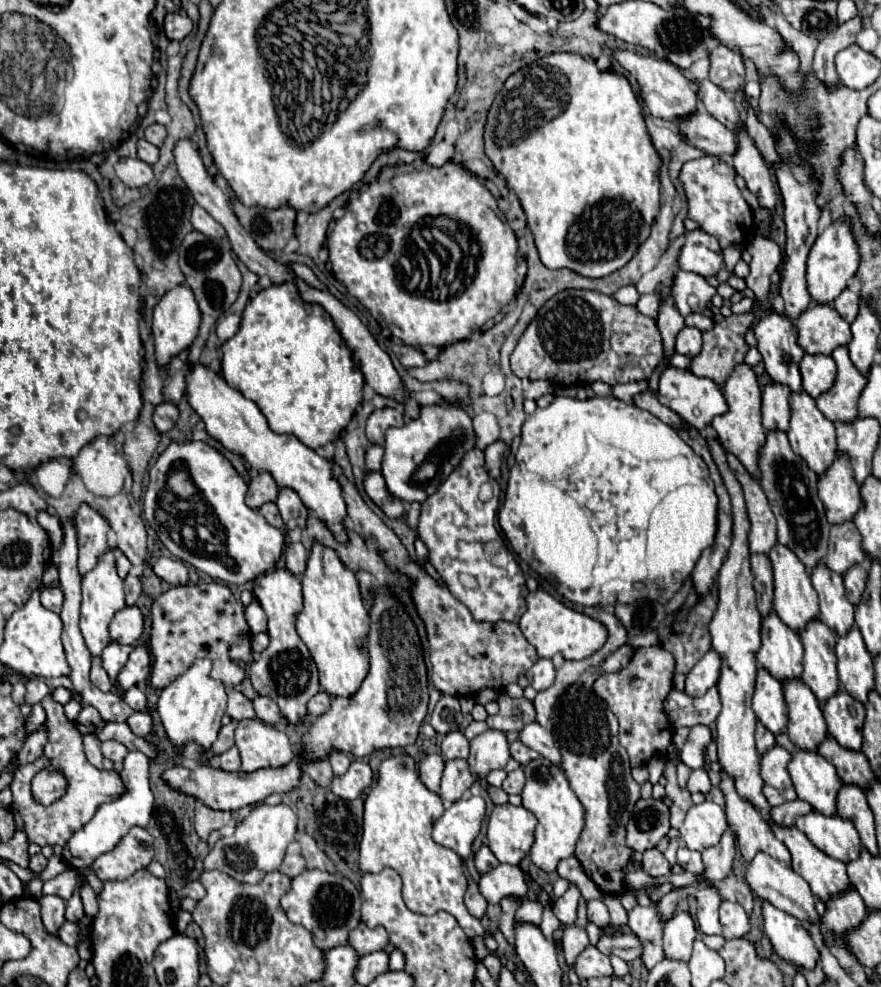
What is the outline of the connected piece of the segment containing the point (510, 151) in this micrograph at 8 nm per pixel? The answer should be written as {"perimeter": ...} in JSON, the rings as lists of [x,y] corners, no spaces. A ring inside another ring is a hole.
{"perimeter":[[[553,53],[553,55],[541,57],[535,63],[519,69],[505,81],[503,89],[499,91],[499,95],[495,97],[495,101],[491,105],[489,117],[487,117],[485,155],[495,165],[497,173],[501,173],[505,177],[507,187],[513,189],[515,195],[519,197],[521,207],[527,215],[527,227],[533,233],[533,239],[535,239],[535,245],[539,251],[539,259],[549,269],[571,269],[589,279],[601,279],[601,277],[615,273],[617,269],[621,269],[623,265],[627,265],[631,261],[637,247],[649,237],[651,223],[653,223],[655,215],[659,213],[659,165],[661,165],[661,159],[659,159],[657,151],[653,149],[653,143],[651,143],[647,127],[645,127],[645,117],[641,113],[641,105],[639,105],[629,81],[623,75],[615,75],[611,71],[601,73],[593,61],[587,61],[573,53]]]}

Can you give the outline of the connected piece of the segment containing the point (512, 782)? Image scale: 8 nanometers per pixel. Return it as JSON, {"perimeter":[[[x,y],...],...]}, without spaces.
{"perimeter":[[[521,765],[519,769],[515,769],[515,771],[511,771],[511,773],[507,773],[507,779],[503,781],[503,791],[505,793],[521,793],[523,791],[523,785],[525,785],[525,771],[523,771],[525,767]]]}

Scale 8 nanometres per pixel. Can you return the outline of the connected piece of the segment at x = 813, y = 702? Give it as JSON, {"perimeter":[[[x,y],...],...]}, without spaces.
{"perimeter":[[[783,679],[783,695],[789,717],[789,739],[795,747],[811,747],[815,751],[827,737],[827,725],[817,697],[801,679]]]}

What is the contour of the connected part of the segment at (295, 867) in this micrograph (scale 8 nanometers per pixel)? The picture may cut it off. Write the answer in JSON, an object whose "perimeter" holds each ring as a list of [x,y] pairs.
{"perimeter":[[[285,855],[283,865],[279,867],[279,871],[287,877],[295,877],[295,875],[305,871],[305,859],[301,855]]]}

